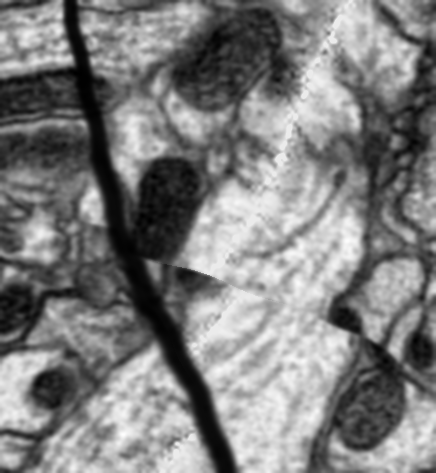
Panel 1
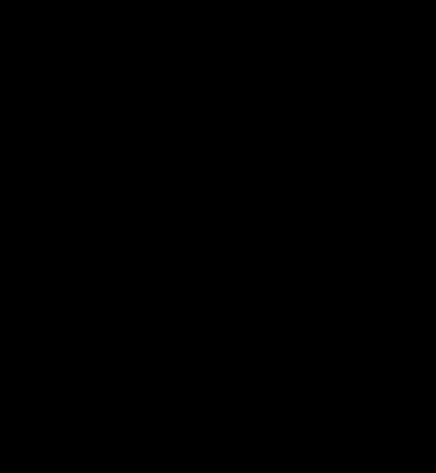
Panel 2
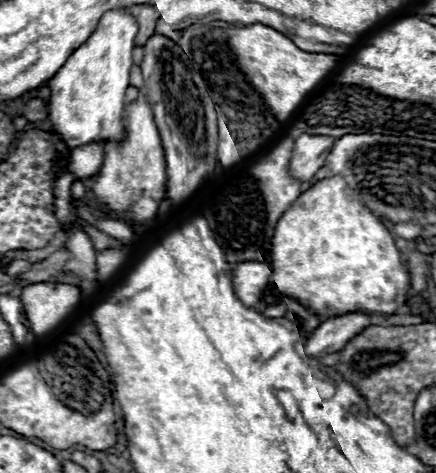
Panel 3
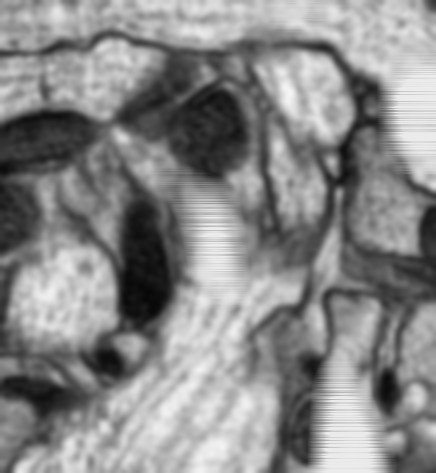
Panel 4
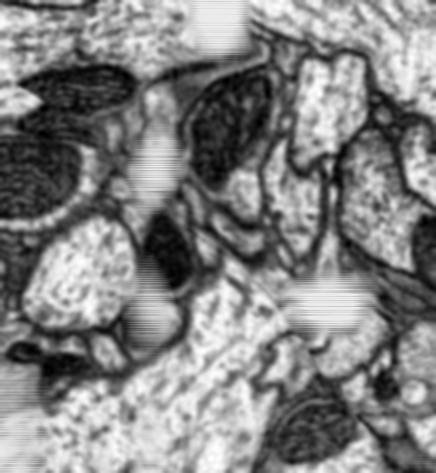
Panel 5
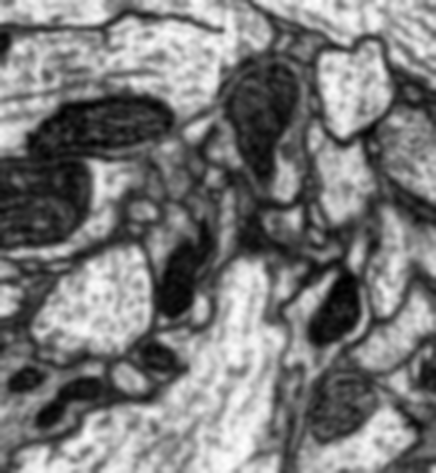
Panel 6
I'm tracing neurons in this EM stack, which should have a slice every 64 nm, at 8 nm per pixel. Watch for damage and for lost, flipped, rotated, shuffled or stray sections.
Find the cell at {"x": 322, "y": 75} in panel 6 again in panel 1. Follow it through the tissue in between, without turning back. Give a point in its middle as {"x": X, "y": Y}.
{"x": 373, "y": 44}

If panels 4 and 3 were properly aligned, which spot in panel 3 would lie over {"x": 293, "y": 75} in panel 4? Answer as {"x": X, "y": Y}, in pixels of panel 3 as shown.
{"x": 104, "y": 61}

